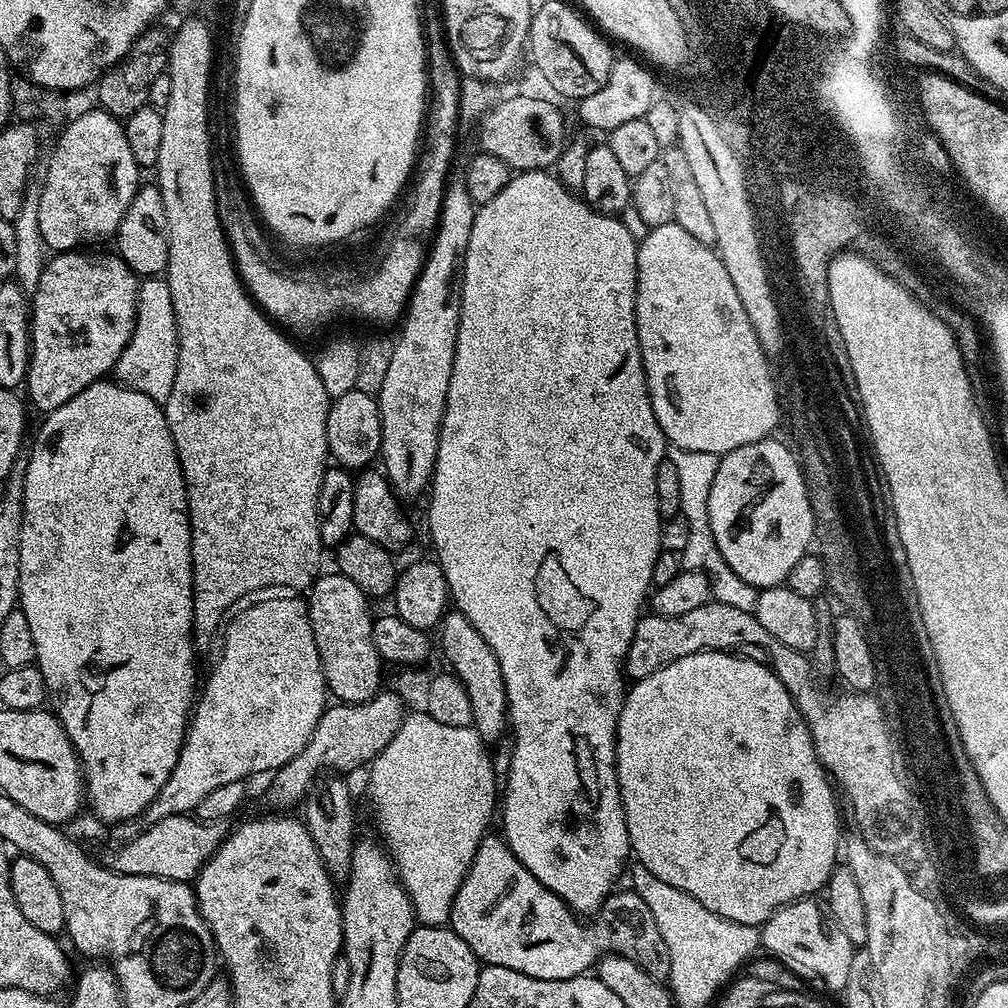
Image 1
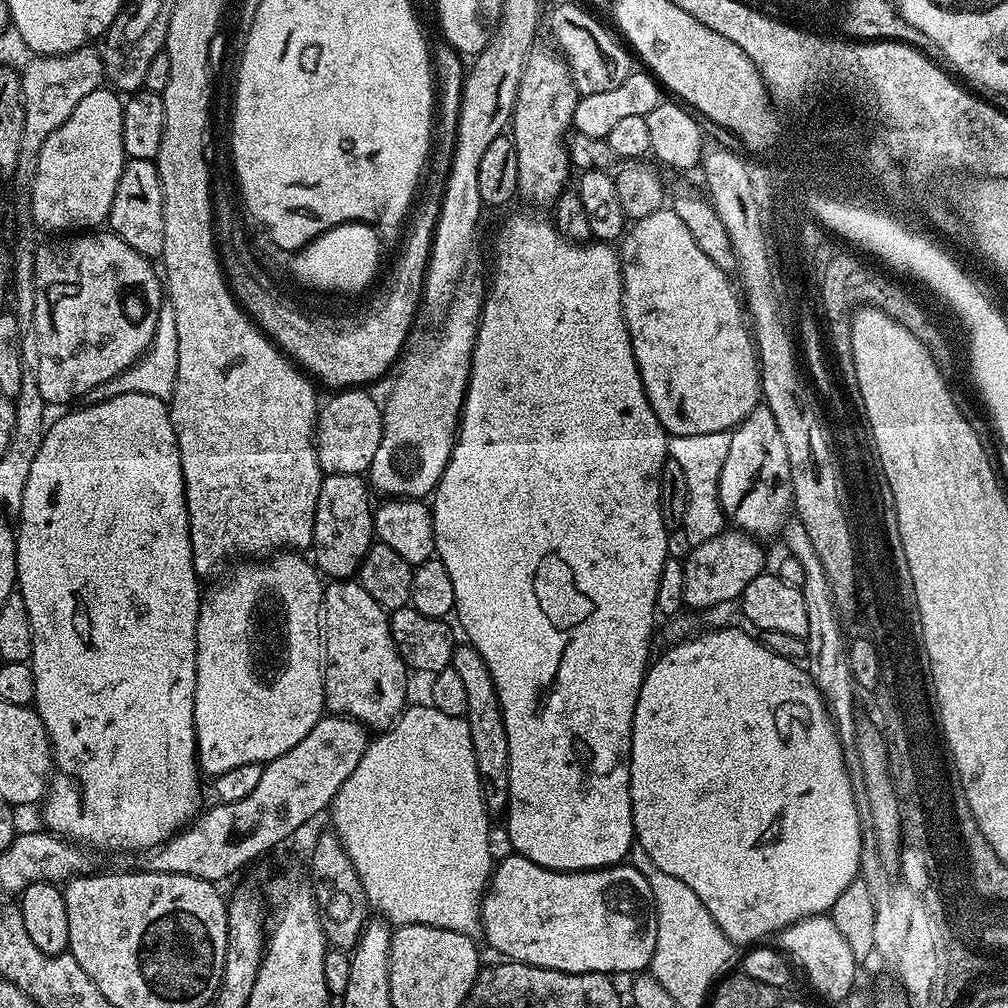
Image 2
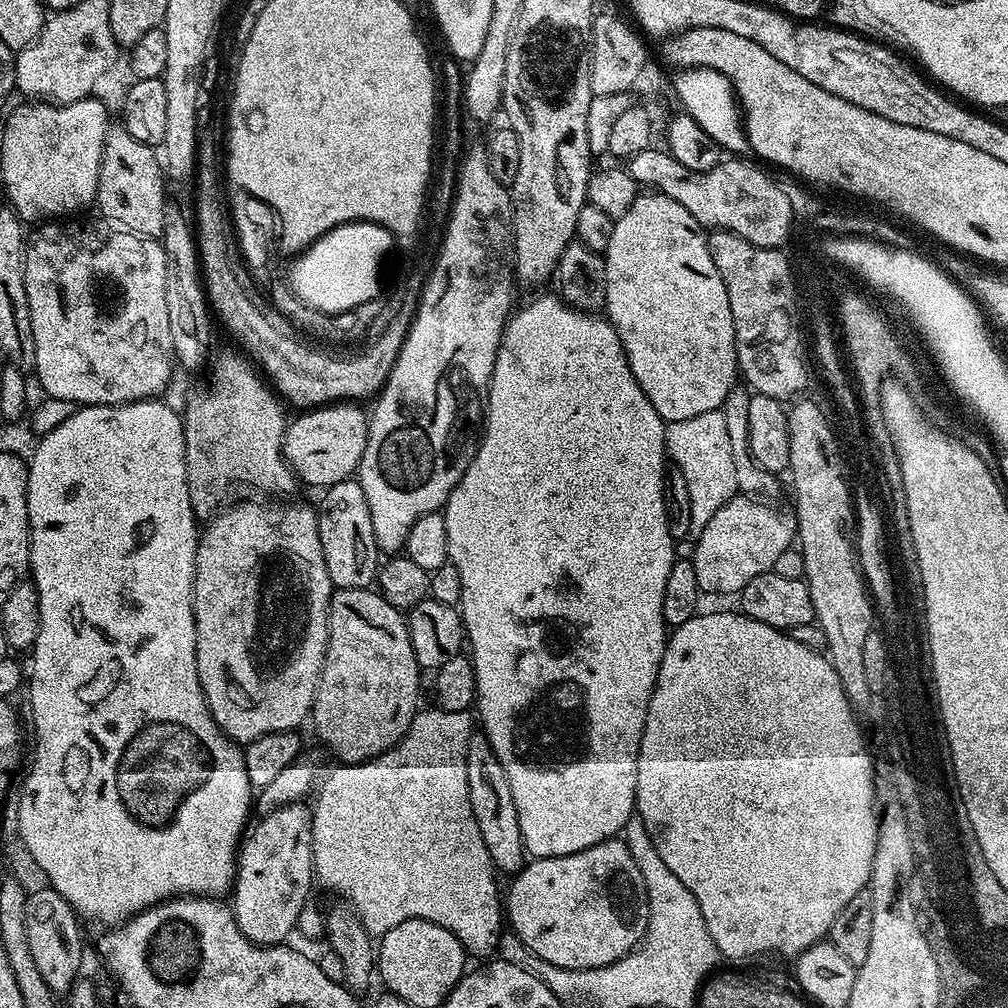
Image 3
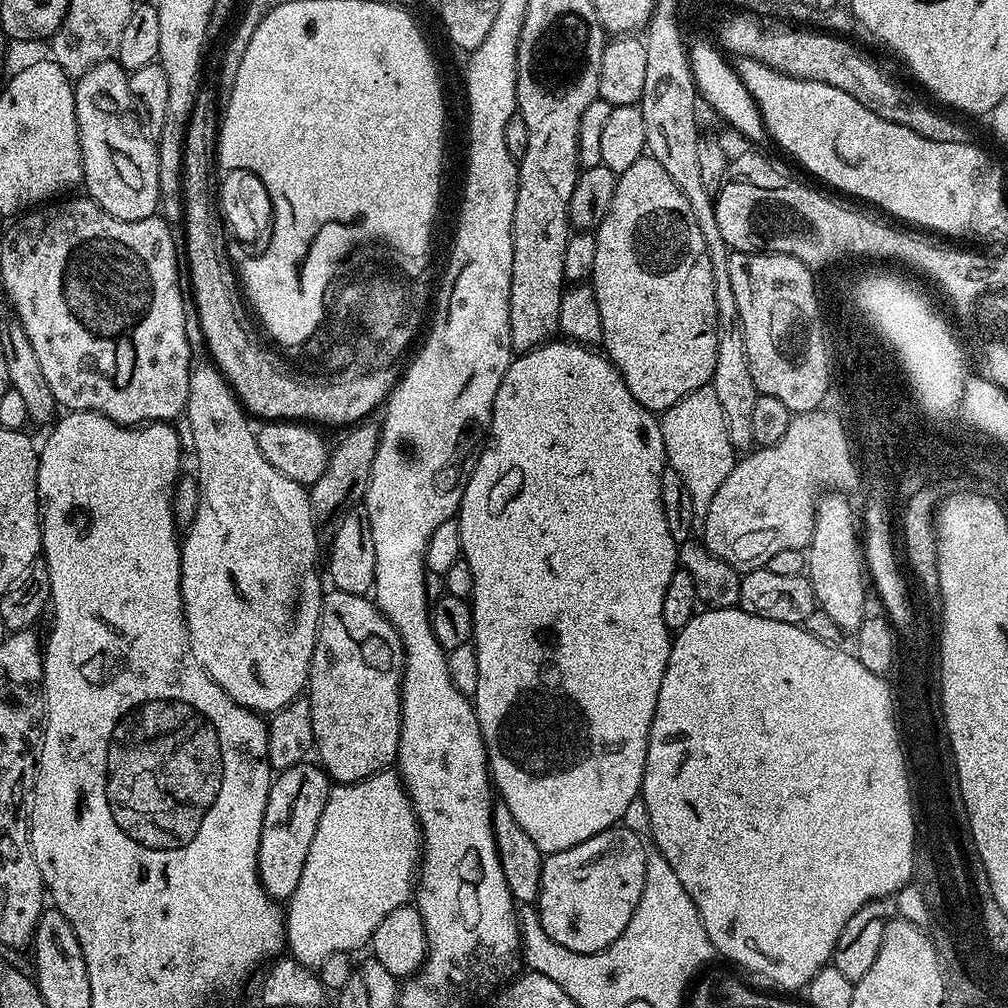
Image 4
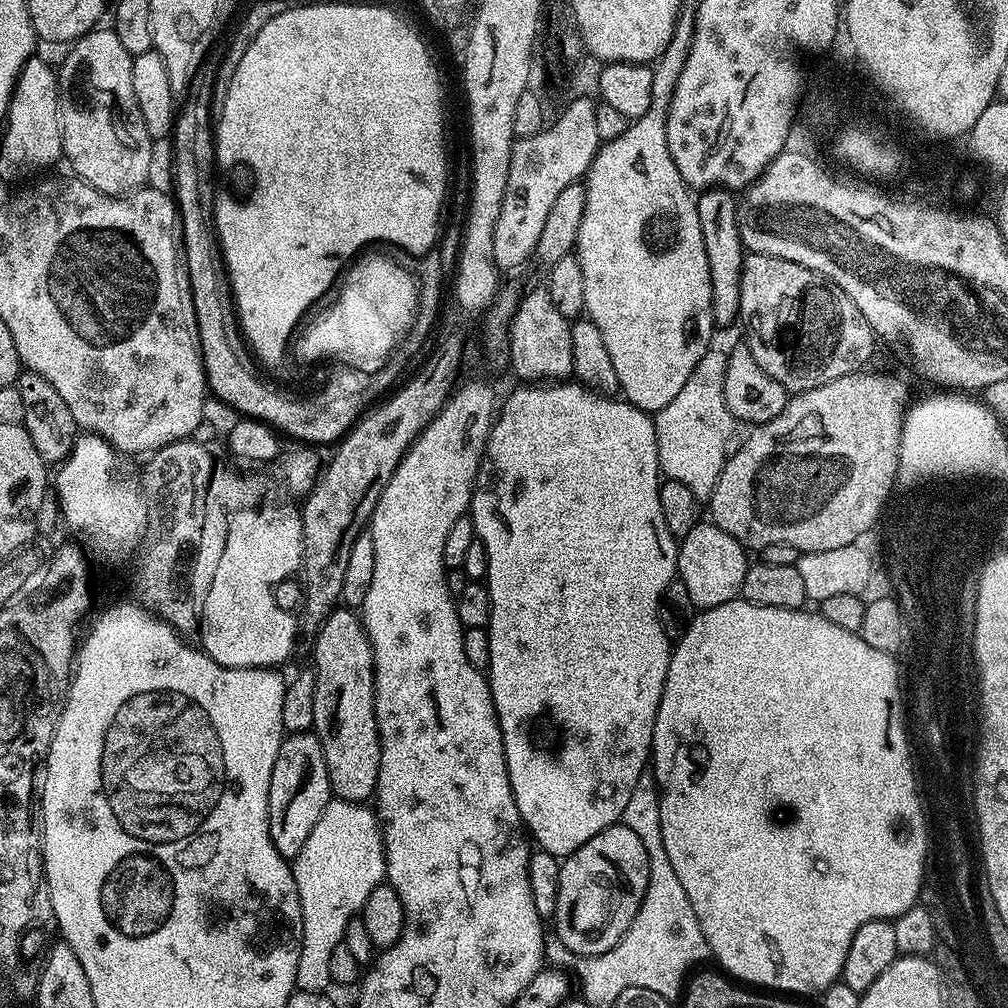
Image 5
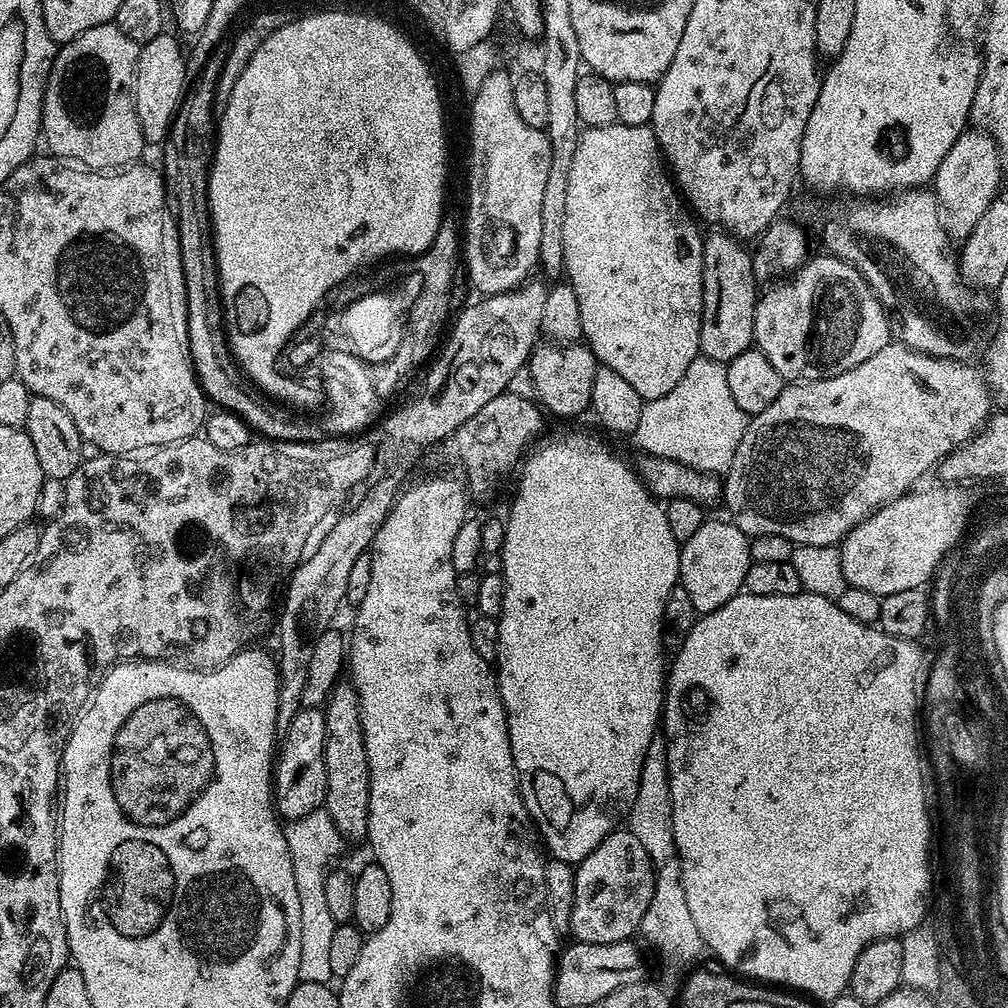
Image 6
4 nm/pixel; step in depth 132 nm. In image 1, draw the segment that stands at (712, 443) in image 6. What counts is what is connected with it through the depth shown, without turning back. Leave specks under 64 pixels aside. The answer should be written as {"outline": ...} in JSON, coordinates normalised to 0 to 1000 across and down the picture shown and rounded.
{"outline":[[[668,443],[665,455],[669,458],[669,466],[673,466],[673,478],[677,489],[675,512],[684,523],[684,534],[677,549],[678,563],[705,569],[706,591],[713,598],[732,601],[736,605],[746,607],[750,602],[751,588],[744,585],[740,577],[736,577],[721,563],[708,538],[708,530],[704,526],[704,482],[708,482],[708,470],[712,470],[714,452],[708,448],[689,448]]]}

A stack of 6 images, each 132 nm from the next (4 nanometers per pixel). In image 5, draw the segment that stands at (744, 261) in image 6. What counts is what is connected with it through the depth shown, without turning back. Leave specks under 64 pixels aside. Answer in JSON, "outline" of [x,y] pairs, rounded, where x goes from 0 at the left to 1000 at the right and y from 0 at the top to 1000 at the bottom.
{"outline":[[[704,187],[690,194],[692,224],[696,224],[700,256],[704,260],[706,315],[711,322],[729,322],[734,313],[734,269],[738,263],[740,247],[732,228],[731,205],[731,195],[720,187]]]}

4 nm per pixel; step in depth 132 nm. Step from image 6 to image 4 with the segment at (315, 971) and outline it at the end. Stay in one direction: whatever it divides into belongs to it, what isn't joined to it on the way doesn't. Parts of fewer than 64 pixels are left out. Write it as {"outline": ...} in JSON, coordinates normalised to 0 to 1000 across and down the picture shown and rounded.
{"outline":[[[392,765],[376,766],[354,778],[333,778],[325,787],[319,812],[315,812],[315,823],[312,823],[312,835],[308,835],[308,847],[304,847],[296,883],[284,894],[284,940],[289,951],[316,962],[327,946],[349,946],[352,940],[360,937],[362,939],[371,923],[375,923],[375,915],[379,915],[387,903],[402,900],[410,892],[418,848],[417,816],[401,783],[401,775]]]}

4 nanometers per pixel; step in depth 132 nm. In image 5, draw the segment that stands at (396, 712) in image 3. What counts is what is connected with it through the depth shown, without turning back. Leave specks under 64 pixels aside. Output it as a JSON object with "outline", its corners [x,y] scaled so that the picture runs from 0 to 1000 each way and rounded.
{"outline":[[[334,602],[313,625],[310,639],[312,677],[312,716],[310,722],[317,733],[323,764],[327,772],[329,789],[335,794],[352,798],[370,793],[377,759],[377,729],[371,708],[371,669],[369,668],[369,642],[361,628],[358,612],[344,602]]]}

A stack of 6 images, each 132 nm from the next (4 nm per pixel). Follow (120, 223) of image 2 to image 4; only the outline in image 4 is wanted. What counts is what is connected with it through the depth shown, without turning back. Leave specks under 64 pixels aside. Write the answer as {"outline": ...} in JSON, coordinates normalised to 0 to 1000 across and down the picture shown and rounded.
{"outline":[[[114,59],[103,60],[89,69],[85,69],[74,80],[75,116],[77,117],[77,141],[83,166],[82,186],[87,186],[86,193],[95,199],[105,212],[118,218],[140,218],[156,213],[159,204],[157,188],[157,153],[155,144],[143,134],[139,120],[132,110],[131,94],[127,88],[128,72]]]}

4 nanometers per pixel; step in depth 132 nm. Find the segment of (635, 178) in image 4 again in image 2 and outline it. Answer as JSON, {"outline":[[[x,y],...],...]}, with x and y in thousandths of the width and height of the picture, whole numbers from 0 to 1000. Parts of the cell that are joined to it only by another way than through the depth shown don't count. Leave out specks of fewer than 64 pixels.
{"outline":[[[656,208],[630,219],[622,227],[618,237],[614,239],[613,253],[615,271],[619,274],[619,318],[625,331],[625,339],[637,375],[637,383],[641,387],[649,411],[657,419],[659,428],[663,430],[664,434],[668,434],[681,431],[708,431],[729,426],[731,421],[736,420],[750,406],[750,402],[755,400],[756,394],[748,334],[744,328],[743,318],[740,316],[739,307],[736,305],[735,295],[732,290],[732,295],[730,295],[730,290],[726,287],[725,280],[722,279],[723,271],[717,270],[708,259],[700,256],[700,252],[696,252],[696,248],[692,248],[692,240],[688,240],[688,236],[685,236],[685,228],[681,228],[677,216],[673,216],[673,212],[666,208]]]}

